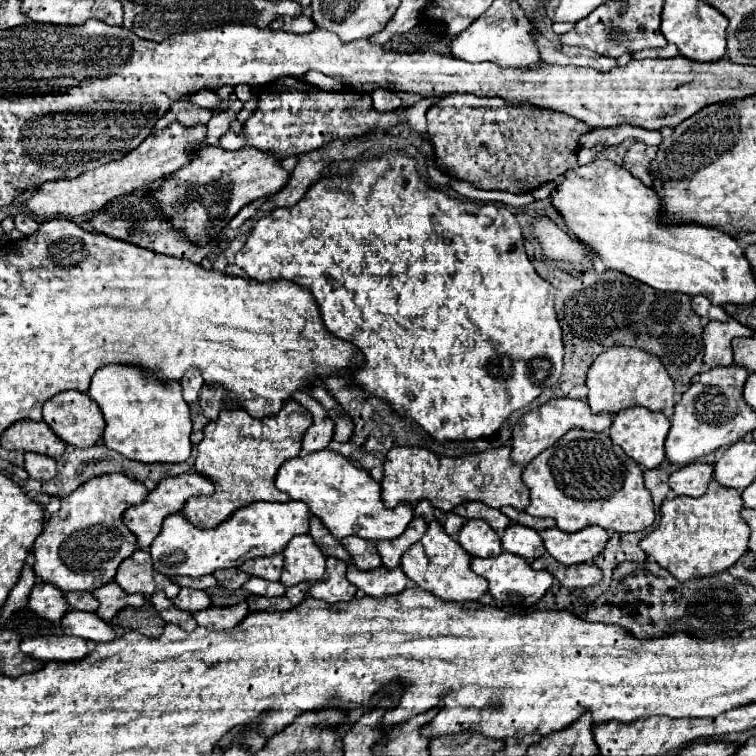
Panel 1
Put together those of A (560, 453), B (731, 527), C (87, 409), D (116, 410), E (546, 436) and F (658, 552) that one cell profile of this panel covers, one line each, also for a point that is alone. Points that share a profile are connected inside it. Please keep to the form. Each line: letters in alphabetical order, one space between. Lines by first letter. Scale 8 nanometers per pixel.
A
B F
C
D
E

